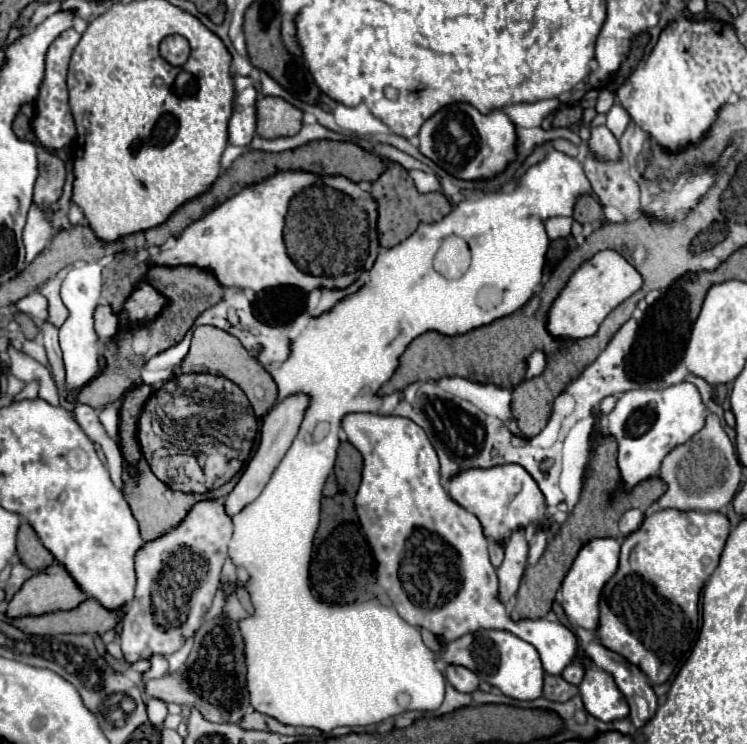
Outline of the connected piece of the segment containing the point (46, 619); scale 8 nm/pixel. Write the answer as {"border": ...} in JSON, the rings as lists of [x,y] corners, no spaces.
{"border":[[[86,598],[78,608],[68,612],[52,612],[42,616],[14,618],[12,624],[26,634],[104,634],[114,630],[122,618],[126,606],[120,612],[102,608],[96,600]]]}

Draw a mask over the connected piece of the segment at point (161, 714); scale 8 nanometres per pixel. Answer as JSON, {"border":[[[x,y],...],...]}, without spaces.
{"border":[[[148,698],[148,700],[146,700],[146,706],[148,706],[148,718],[150,718],[150,722],[152,722],[156,728],[160,728],[162,722],[164,722],[164,718],[166,718],[166,714],[168,714],[166,702],[164,702],[164,700]]]}

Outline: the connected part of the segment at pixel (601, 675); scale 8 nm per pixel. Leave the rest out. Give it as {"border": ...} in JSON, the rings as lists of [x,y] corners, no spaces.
{"border":[[[588,668],[578,688],[584,700],[584,706],[592,716],[604,722],[620,720],[628,716],[626,698],[618,690],[618,686],[614,684],[614,678],[608,672],[600,668]]]}

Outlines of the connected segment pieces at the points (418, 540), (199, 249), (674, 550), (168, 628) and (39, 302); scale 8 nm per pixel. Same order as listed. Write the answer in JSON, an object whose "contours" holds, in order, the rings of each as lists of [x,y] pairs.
{"contours":[[[[348,414],[342,426],[348,440],[360,450],[364,458],[362,484],[356,492],[356,510],[360,524],[366,532],[366,538],[372,546],[372,552],[378,560],[376,568],[378,584],[392,598],[398,614],[408,624],[430,630],[446,644],[462,638],[464,634],[472,634],[480,628],[508,630],[538,650],[542,666],[548,674],[562,674],[562,670],[576,656],[578,650],[576,636],[560,622],[550,622],[548,618],[520,620],[520,622],[512,622],[508,618],[506,606],[496,600],[498,578],[496,570],[488,560],[488,540],[482,534],[482,526],[476,516],[458,506],[442,488],[438,456],[426,432],[408,418],[378,416],[378,414]]],[[[278,172],[226,200],[204,218],[190,224],[182,236],[169,238],[166,241],[168,246],[150,247],[148,264],[194,264],[196,268],[210,268],[224,288],[250,288],[254,292],[284,284],[304,288],[306,292],[314,288],[346,288],[354,280],[342,280],[342,276],[334,276],[334,280],[306,276],[306,272],[302,272],[302,268],[298,268],[298,264],[286,256],[286,242],[282,240],[286,208],[290,206],[290,200],[310,184],[326,184],[328,188],[346,192],[352,200],[358,200],[358,204],[362,204],[370,216],[376,218],[376,202],[370,198],[370,194],[344,176],[319,177],[310,172]]],[[[658,510],[652,516],[644,518],[642,526],[624,540],[618,572],[608,580],[608,584],[602,590],[600,628],[596,634],[606,648],[618,652],[628,662],[640,666],[652,684],[666,682],[670,674],[676,670],[676,666],[684,662],[692,652],[692,646],[698,638],[698,606],[702,586],[720,562],[720,554],[724,550],[728,532],[728,518],[716,512]]],[[[206,500],[194,504],[178,528],[140,548],[136,554],[136,594],[120,634],[126,662],[132,664],[152,654],[168,656],[200,628],[216,594],[230,538],[232,520],[226,516],[222,500]]],[[[38,290],[32,292],[32,294],[28,294],[20,302],[16,302],[16,306],[22,308],[22,312],[30,312],[30,314],[46,320],[46,306],[48,306],[48,302],[46,302],[46,298]]]]}

